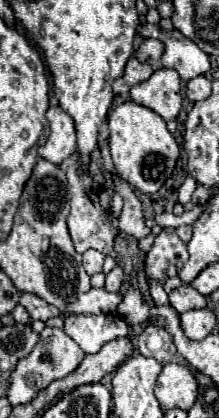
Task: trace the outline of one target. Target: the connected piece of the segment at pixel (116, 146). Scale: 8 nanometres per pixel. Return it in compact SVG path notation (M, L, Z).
M124 102L108 114L110 126L110 154L112 162L122 180L138 188L140 192L156 192L172 176L180 148L174 136L166 130L166 122L152 110L136 104Z

